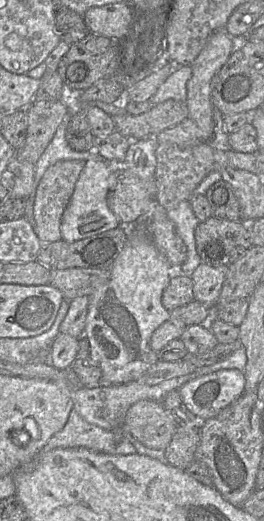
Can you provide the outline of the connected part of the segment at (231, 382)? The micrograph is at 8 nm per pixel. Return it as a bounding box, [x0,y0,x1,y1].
[178,369,245,421]

